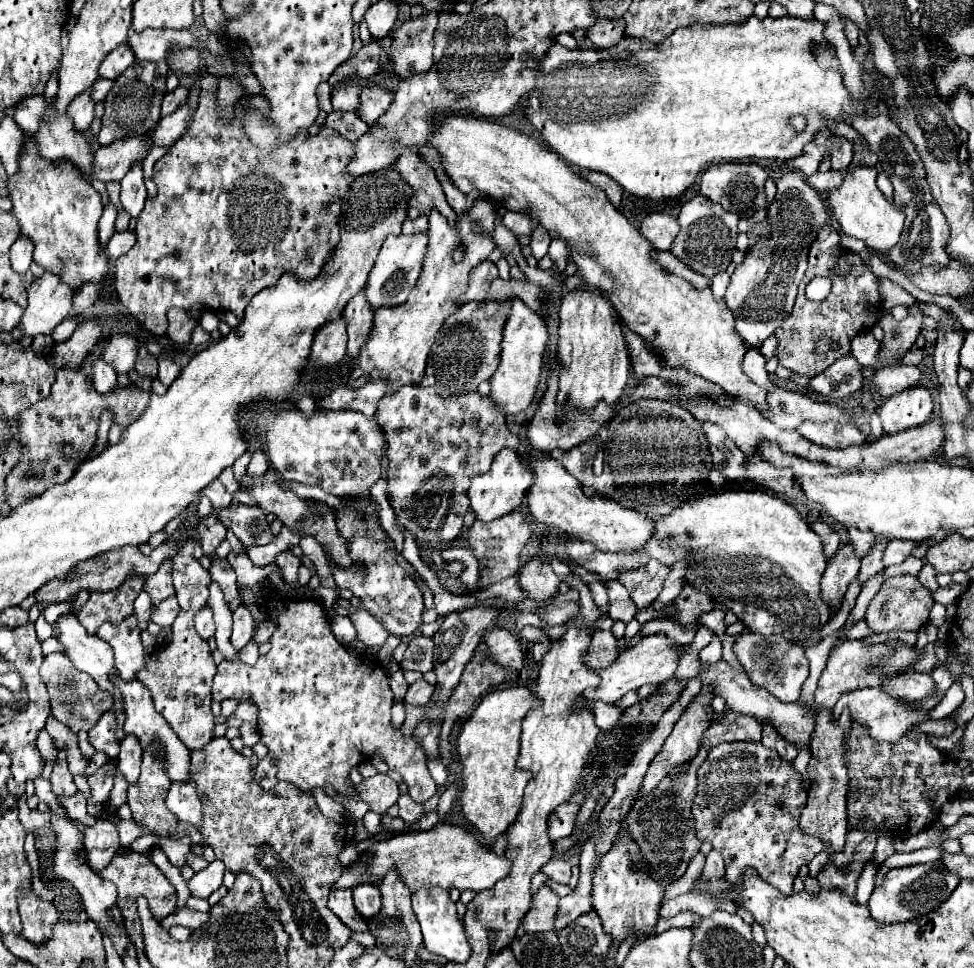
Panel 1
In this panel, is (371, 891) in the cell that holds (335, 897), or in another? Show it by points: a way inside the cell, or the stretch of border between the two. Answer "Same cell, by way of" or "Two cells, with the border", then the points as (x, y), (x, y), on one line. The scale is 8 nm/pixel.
Two cells, with the border (352, 889), (354, 905), (357, 909), (357, 912), (361, 914), (361, 916), (364, 919), (367, 919), (369, 921)

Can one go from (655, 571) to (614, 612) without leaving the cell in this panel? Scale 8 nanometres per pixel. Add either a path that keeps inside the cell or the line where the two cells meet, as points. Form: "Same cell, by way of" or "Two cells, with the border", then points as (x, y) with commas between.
Two cells, with the border (619, 579), (619, 582), (623, 586), (625, 586), (625, 588), (627, 588), (627, 590), (629, 591), (631, 600), (637, 605), (638, 609)

